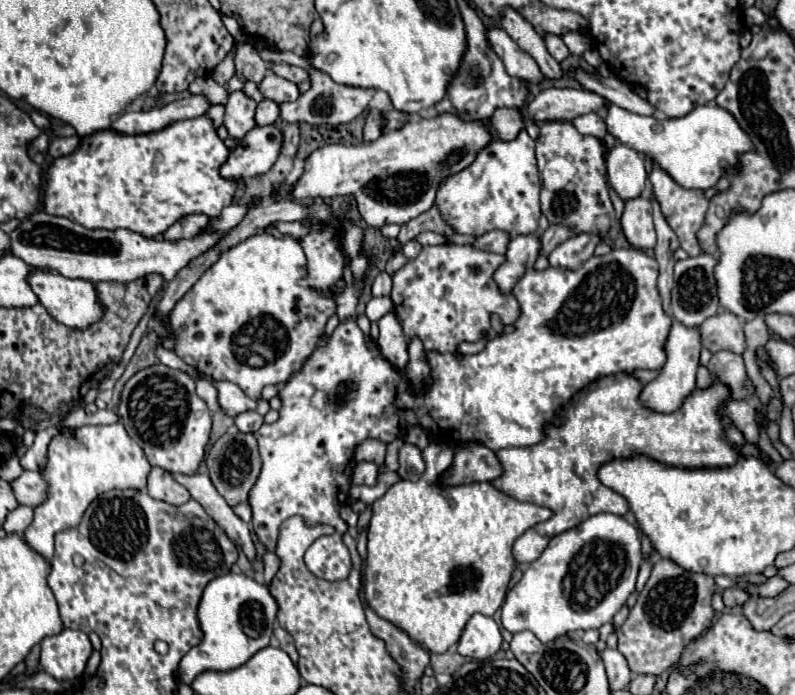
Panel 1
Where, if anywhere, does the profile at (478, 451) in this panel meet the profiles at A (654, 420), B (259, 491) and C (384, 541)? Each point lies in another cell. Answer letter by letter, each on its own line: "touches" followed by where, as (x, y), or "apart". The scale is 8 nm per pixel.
A: touches (500, 465)
B: touches (478, 443)
C: touches (460, 484)

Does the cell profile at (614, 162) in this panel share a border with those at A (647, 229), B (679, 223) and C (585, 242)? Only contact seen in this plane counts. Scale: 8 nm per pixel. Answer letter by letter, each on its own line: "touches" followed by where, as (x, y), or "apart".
A: touches (633, 197)
B: touches (647, 176)
C: apart

